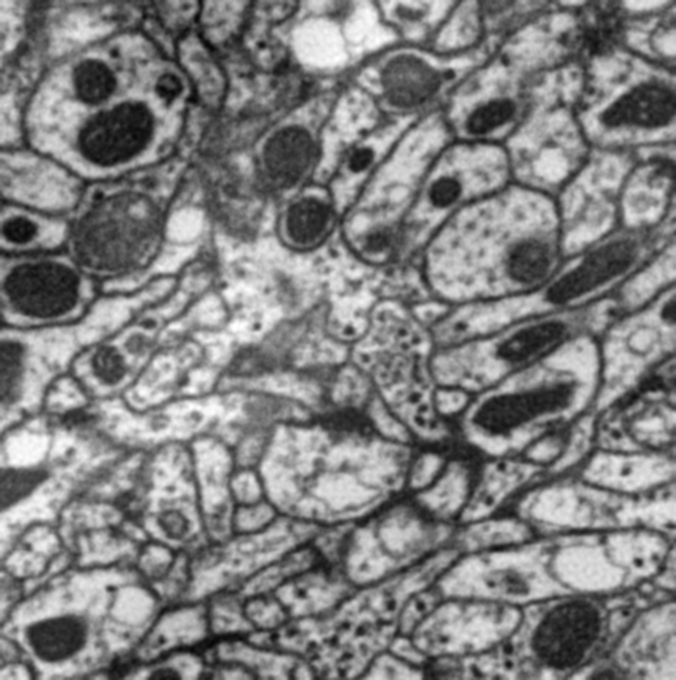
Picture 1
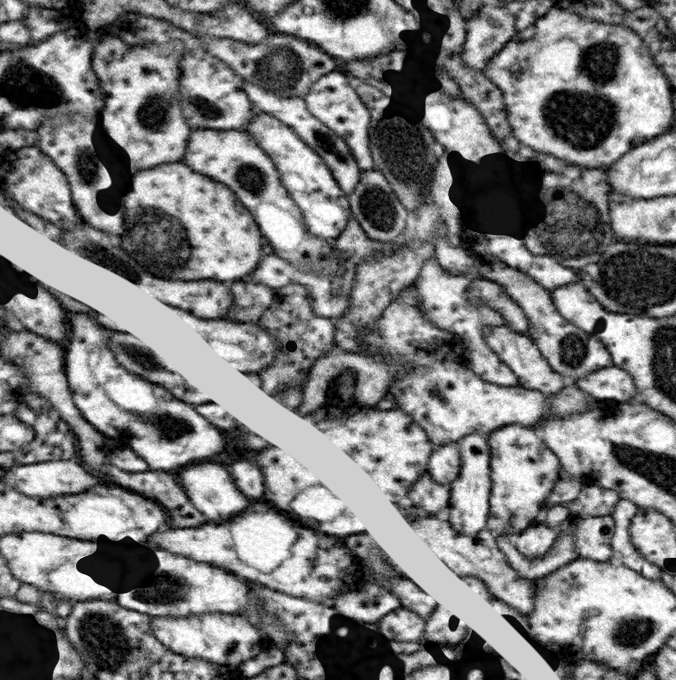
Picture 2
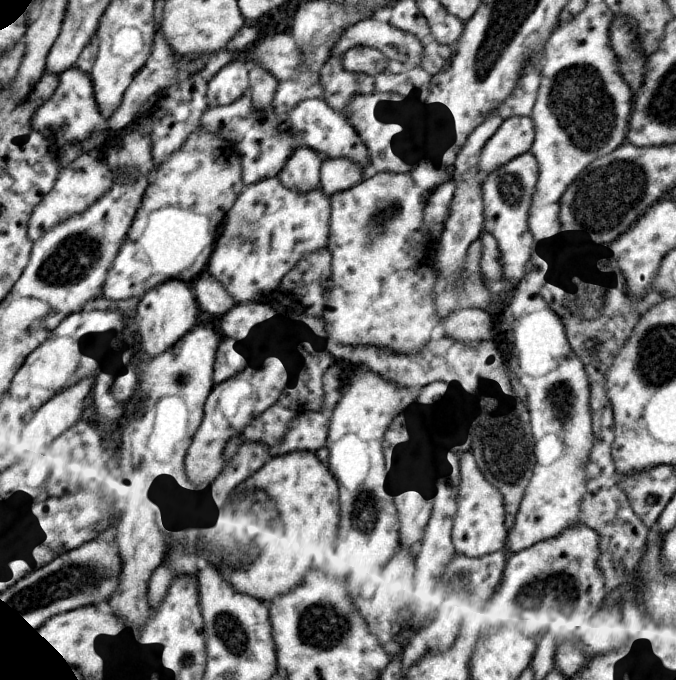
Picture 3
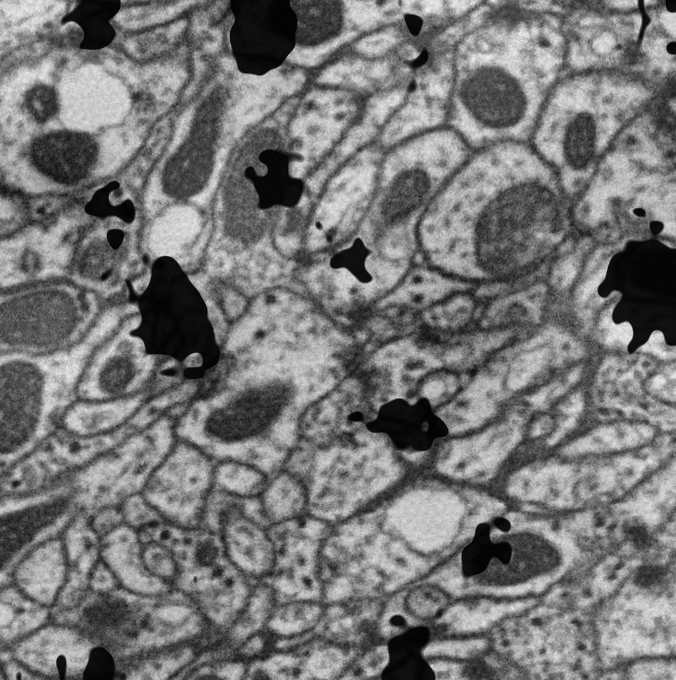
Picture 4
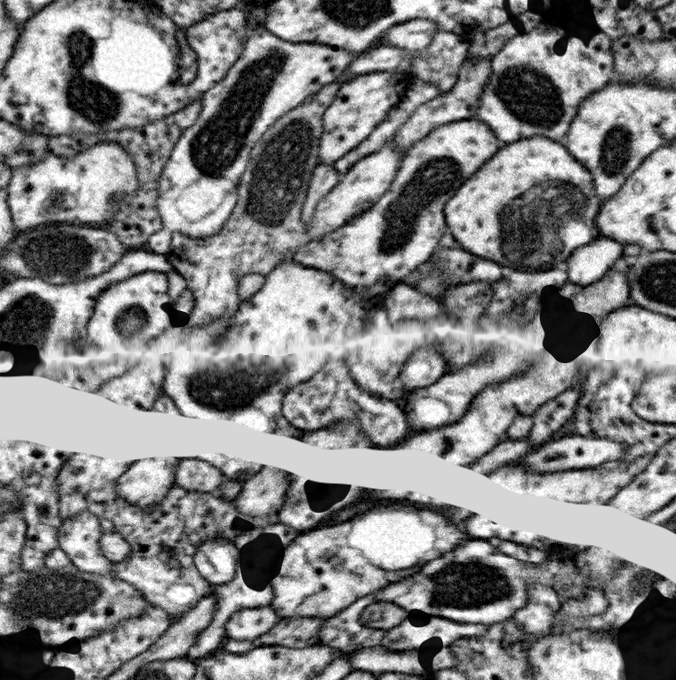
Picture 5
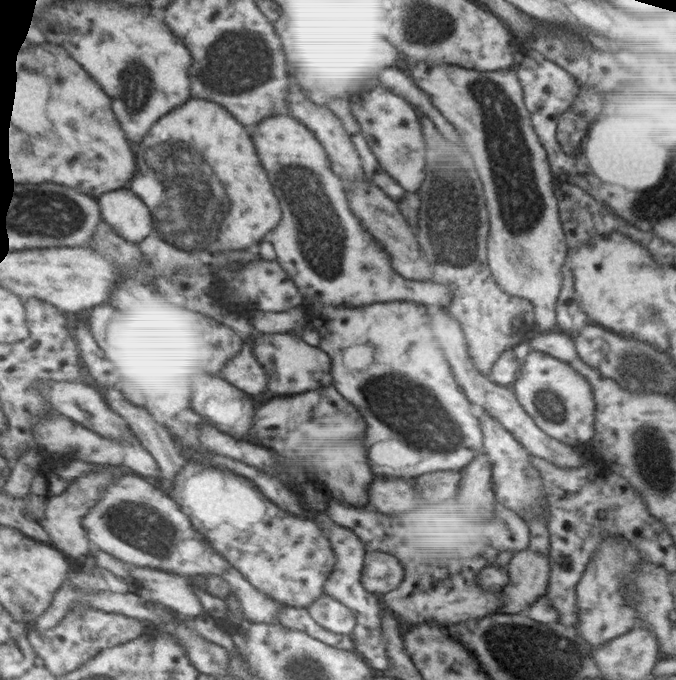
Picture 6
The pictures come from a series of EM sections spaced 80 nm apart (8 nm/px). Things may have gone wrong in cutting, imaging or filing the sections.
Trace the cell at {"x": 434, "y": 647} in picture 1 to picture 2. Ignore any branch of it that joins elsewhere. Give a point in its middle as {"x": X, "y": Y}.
{"x": 230, "y": 639}

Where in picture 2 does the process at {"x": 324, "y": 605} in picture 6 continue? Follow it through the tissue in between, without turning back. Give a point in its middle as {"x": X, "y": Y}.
{"x": 405, "y": 625}

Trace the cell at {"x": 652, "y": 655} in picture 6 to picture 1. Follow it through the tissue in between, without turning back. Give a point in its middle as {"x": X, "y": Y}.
{"x": 0, "y": 591}

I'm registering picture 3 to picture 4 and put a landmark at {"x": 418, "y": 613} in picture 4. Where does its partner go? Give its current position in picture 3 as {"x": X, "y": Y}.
{"x": 129, "y": 157}

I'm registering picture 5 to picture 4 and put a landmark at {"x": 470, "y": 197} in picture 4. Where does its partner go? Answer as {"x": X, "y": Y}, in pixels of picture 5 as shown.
{"x": 502, "y": 189}

